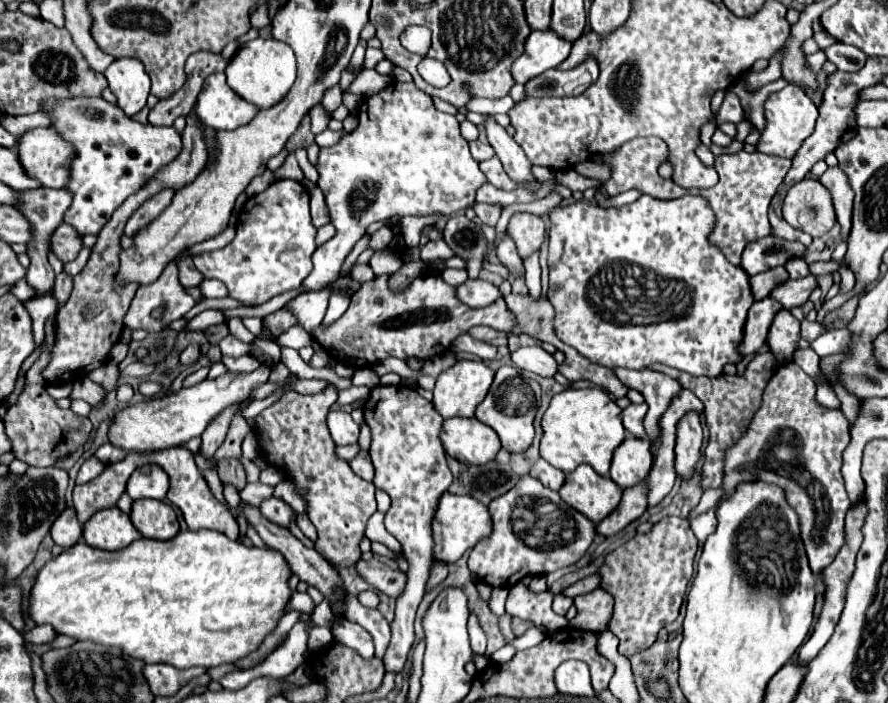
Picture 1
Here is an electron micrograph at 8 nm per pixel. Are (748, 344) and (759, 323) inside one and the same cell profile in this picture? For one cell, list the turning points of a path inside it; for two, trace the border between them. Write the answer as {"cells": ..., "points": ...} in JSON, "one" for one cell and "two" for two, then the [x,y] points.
{"cells":"one","points":[[755,334]]}

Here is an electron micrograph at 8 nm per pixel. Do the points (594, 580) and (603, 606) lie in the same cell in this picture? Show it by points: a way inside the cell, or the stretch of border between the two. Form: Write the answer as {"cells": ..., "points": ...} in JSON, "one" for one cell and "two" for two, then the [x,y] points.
{"cells":"two","points":[[573,599],[578,595],[587,594],[591,591],[595,591],[595,589],[600,588]]}

